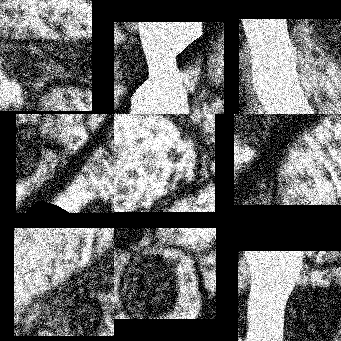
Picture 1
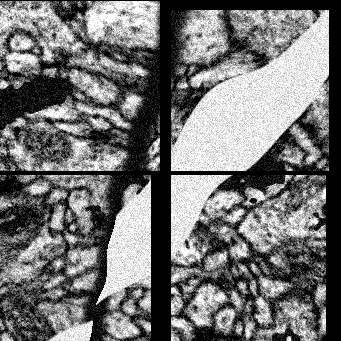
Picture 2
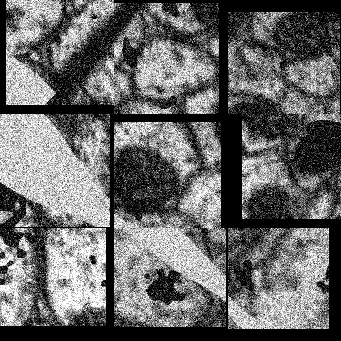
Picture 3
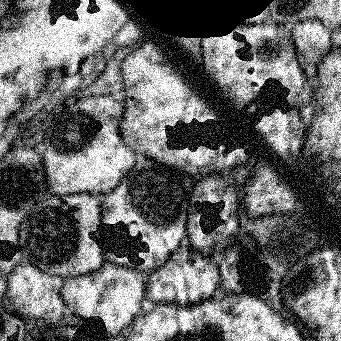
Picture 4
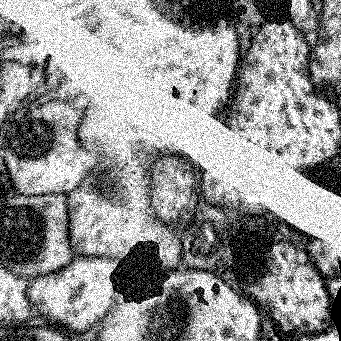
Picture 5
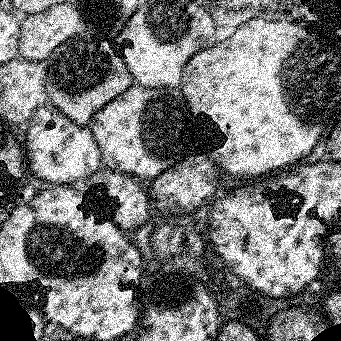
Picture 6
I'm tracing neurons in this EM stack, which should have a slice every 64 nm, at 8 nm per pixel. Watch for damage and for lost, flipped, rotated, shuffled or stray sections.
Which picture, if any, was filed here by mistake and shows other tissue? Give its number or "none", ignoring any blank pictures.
2

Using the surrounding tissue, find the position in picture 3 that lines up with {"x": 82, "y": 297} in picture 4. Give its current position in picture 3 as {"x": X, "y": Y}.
{"x": 196, "y": 65}

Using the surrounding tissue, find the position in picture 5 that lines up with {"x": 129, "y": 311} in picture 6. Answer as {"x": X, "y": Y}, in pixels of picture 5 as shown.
{"x": 243, "y": 309}

